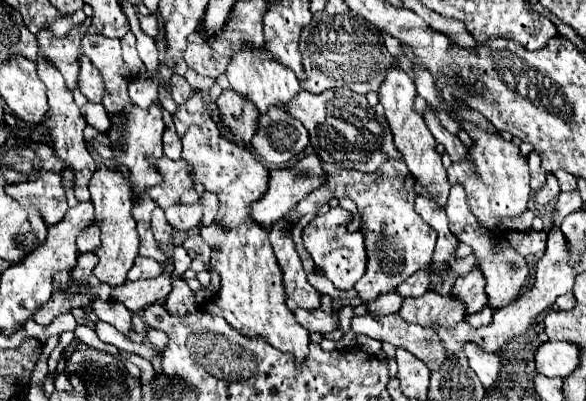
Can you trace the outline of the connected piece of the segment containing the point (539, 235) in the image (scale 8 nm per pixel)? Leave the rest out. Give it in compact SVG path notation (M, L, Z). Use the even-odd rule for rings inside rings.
M546 224L541 231L531 229L529 231L510 230L507 239L515 251L519 251L523 257L529 255L542 256L546 249L546 240L550 230Z

